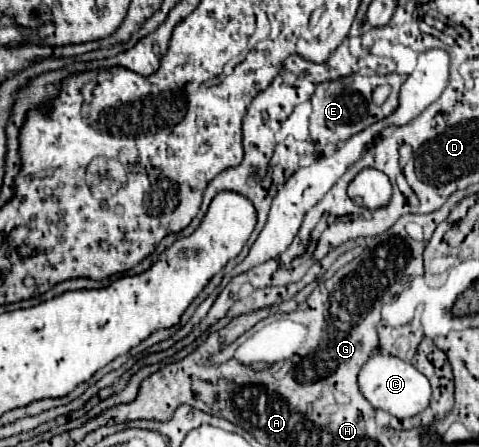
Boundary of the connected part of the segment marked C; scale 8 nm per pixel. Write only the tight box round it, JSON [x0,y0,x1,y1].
[359,353,431,417]

